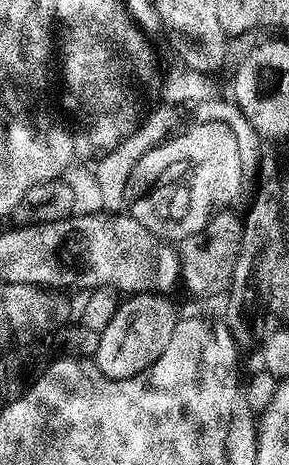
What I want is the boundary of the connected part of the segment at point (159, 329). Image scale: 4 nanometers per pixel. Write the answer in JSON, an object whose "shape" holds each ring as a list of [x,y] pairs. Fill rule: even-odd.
{"shape":[[[130,294],[122,301],[115,316],[111,316],[111,324],[100,331],[95,361],[103,376],[115,380],[139,376],[139,372],[151,368],[151,364],[163,356],[179,317],[179,311],[169,300],[163,294]]]}

